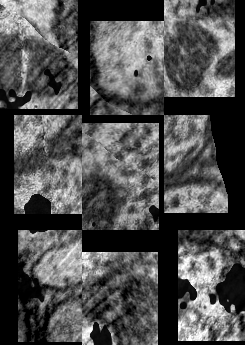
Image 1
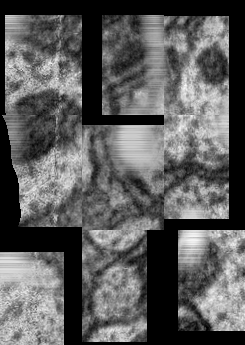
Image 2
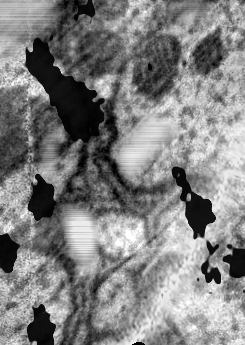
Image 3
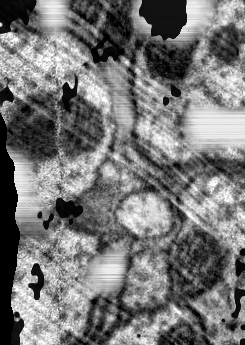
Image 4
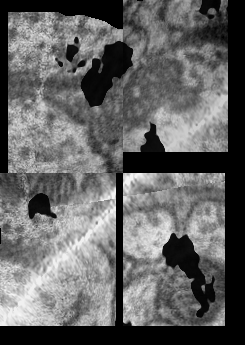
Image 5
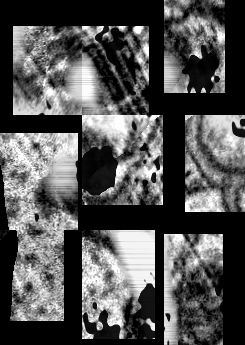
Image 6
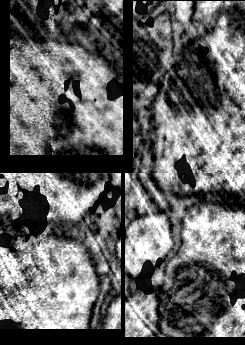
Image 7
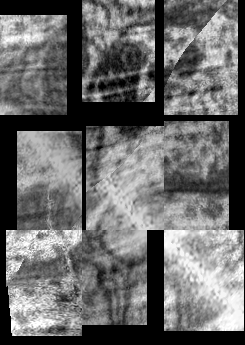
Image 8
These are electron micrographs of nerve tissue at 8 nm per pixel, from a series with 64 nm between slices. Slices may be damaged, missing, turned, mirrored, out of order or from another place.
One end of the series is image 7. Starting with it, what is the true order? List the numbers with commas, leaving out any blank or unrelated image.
7, 6, 5, 1, 8, 4, 3, 2

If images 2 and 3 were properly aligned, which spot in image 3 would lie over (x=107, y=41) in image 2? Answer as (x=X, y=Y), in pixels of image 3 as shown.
(x=65, y=32)

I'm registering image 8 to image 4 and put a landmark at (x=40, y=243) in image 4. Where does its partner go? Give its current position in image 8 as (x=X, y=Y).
(x=47, y=291)

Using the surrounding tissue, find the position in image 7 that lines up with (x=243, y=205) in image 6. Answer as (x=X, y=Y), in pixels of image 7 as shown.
(x=184, y=233)

